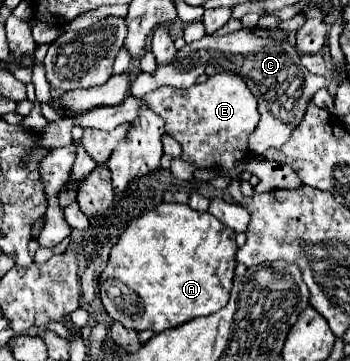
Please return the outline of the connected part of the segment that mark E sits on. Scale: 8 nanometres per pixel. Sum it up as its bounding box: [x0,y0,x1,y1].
[39,71,259,169]

